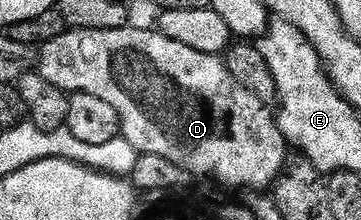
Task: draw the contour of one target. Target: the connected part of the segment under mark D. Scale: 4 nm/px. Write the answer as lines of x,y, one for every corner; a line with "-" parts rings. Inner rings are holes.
134,26
117,30
73,30
65,36
48,39
44,44
47,45
39,52
37,75
45,78
45,82
53,82
53,86
57,86
62,92
93,94
93,98
101,98
101,102
113,106
113,110
117,110
119,115
122,139
127,140
129,146
136,148
142,155
165,158
165,162
173,162
173,166
177,166
180,173
187,175
188,172
191,176
208,176
209,179
216,180
217,183
224,184
227,188
252,188
250,191
255,194
270,189
278,181
284,169
288,167
289,145
276,124
276,117
272,110
270,112
267,109
270,107
264,101
258,100
252,92
245,90
245,86
241,86
241,82
237,82
237,78
231,74
226,63
220,57
189,50
189,46
181,46
179,42
173,42
171,38
158,30
150,32
147,28
134,28

